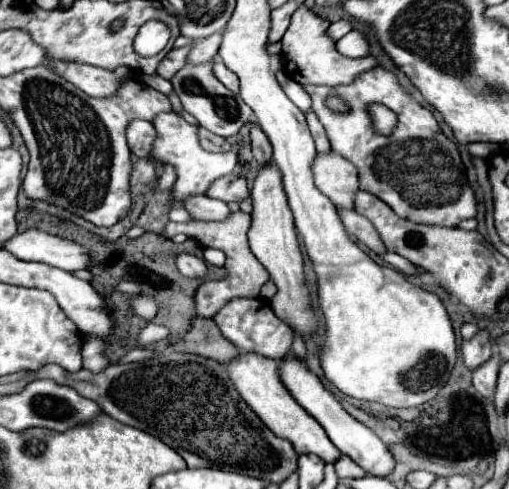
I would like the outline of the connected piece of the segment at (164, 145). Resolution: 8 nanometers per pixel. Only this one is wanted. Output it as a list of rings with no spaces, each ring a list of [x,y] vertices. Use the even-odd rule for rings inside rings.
[[[174,112],[158,114],[152,120],[152,124],[156,128],[156,140],[154,140],[151,155],[155,159],[176,166],[178,180],[176,180],[176,184],[172,188],[172,198],[174,200],[182,200],[182,198],[188,198],[192,194],[204,194],[214,178],[230,174],[234,170],[234,166],[238,164],[236,150],[230,150],[226,154],[212,154],[212,152],[202,150],[200,144],[198,144],[198,136],[196,136],[198,128],[190,126],[182,116],[178,116]]]

